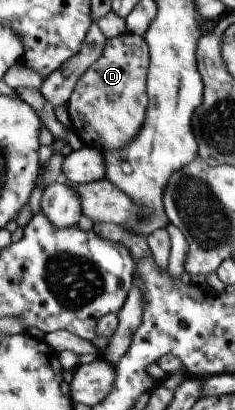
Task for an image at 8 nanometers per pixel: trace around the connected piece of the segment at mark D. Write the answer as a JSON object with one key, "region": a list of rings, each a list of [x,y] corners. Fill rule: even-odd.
{"region":[[[125,33],[108,39],[95,64],[78,80],[66,103],[72,129],[85,147],[104,151],[128,145],[141,130],[148,105],[149,49],[142,36]]]}

